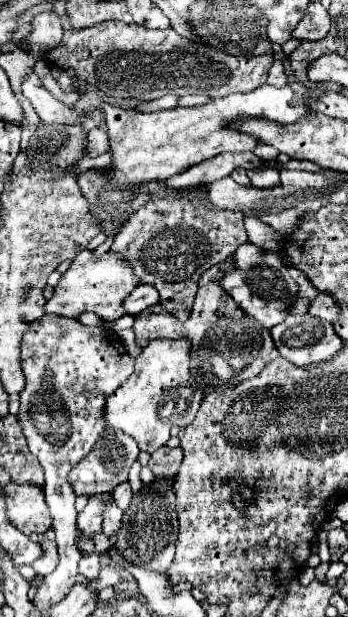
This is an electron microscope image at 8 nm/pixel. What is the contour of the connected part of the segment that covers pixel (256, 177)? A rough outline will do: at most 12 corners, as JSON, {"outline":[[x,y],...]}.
{"outline":[[250,169],[246,173],[254,187],[278,187],[276,169]]}

